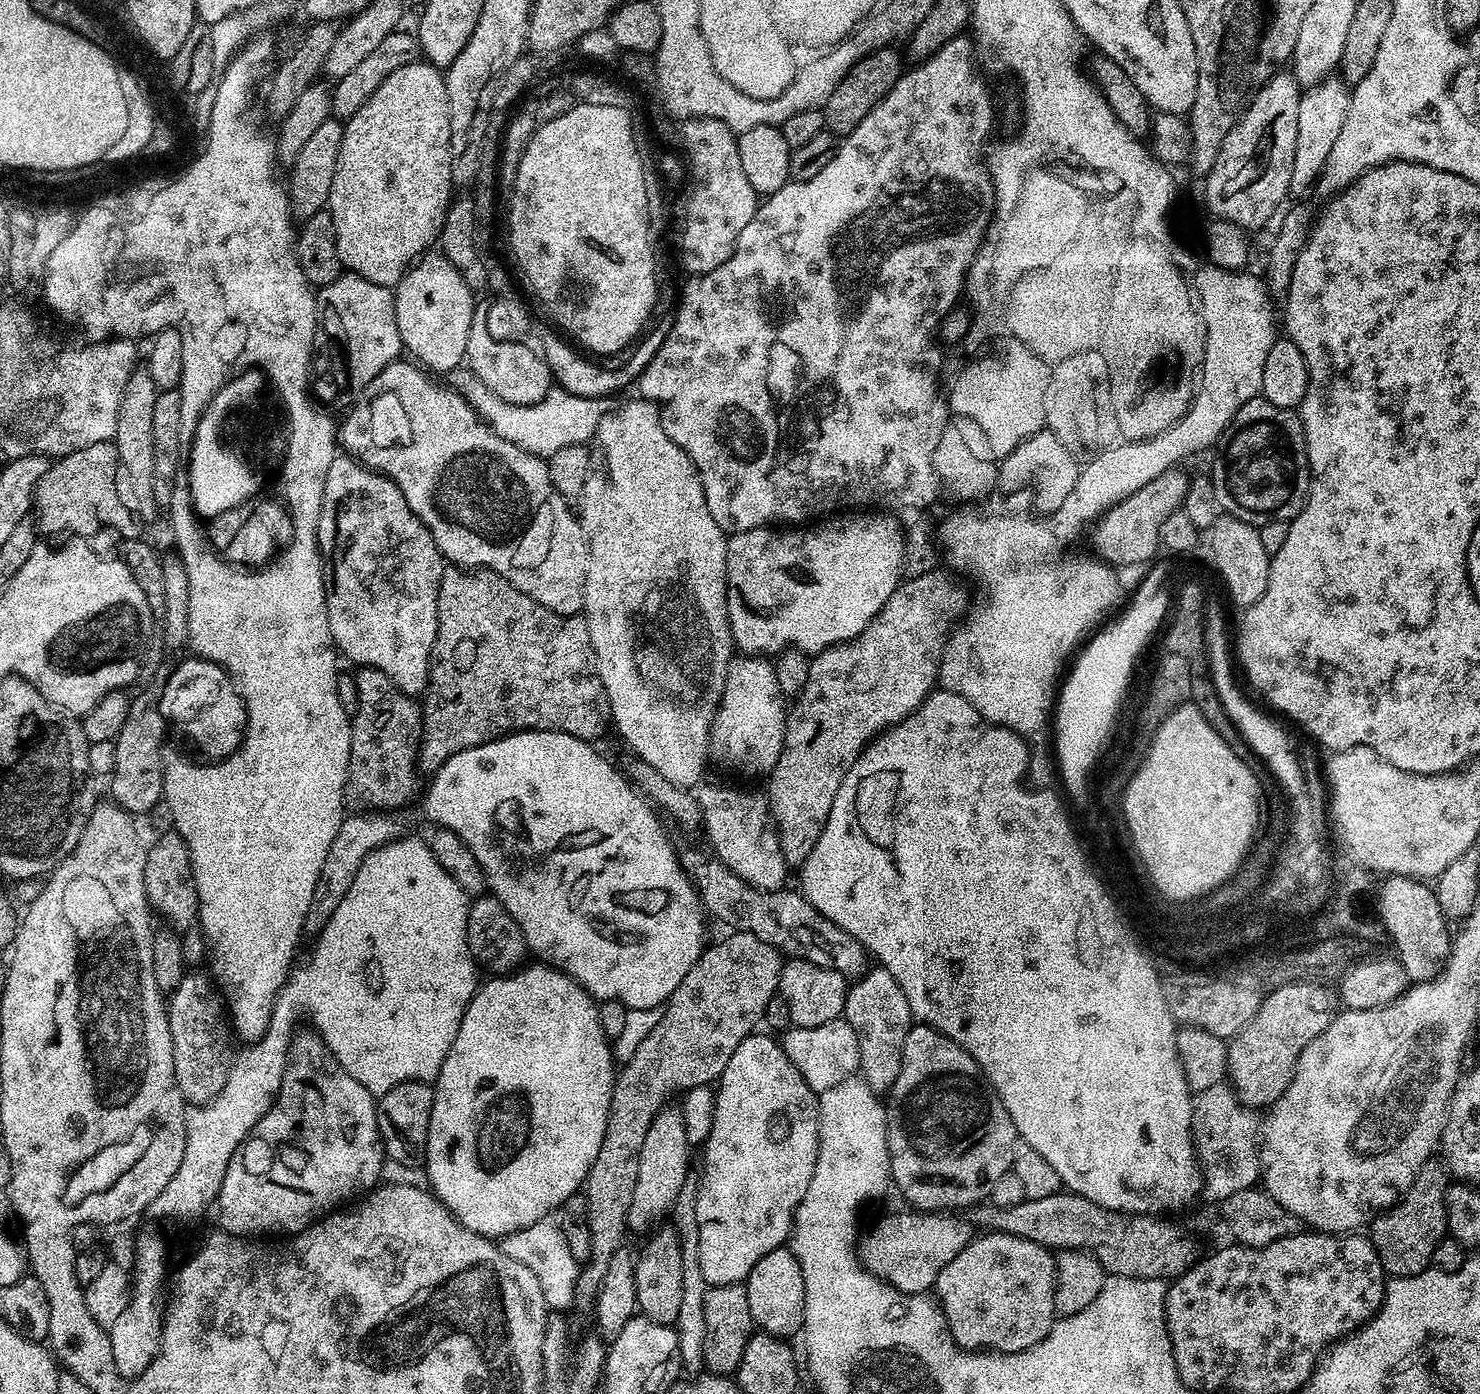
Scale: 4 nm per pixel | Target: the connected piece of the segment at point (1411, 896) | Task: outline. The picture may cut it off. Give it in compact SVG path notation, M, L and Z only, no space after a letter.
M1389 875L1378 888L1378 915L1400 957L1409 981L1433 980L1444 971L1448 957L1452 955L1453 937L1448 937L1449 921L1438 906L1435 891L1425 881L1411 876Z

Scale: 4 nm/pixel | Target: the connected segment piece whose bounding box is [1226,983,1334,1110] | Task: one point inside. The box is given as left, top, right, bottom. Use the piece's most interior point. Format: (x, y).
(1261, 1058)

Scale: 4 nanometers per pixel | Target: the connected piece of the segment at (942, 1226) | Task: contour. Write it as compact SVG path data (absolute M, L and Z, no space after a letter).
M907 1211L882 1217L873 1226L872 1233L865 1240L863 1237L862 1263L879 1280L893 1284L898 1291L924 1294L935 1285L946 1262L954 1262L957 1254L974 1239L974 1231L956 1214Z

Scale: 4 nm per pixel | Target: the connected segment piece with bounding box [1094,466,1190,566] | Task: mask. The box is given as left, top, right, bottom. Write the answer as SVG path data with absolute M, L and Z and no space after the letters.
M1180 466L1166 469L1158 478L1146 482L1142 490L1138 490L1130 498L1118 502L1109 512L1105 512L1095 525L1096 548L1101 557L1109 565L1140 564L1155 554L1161 547L1160 531L1166 518L1177 515L1184 507L1189 473L1184 473Z

